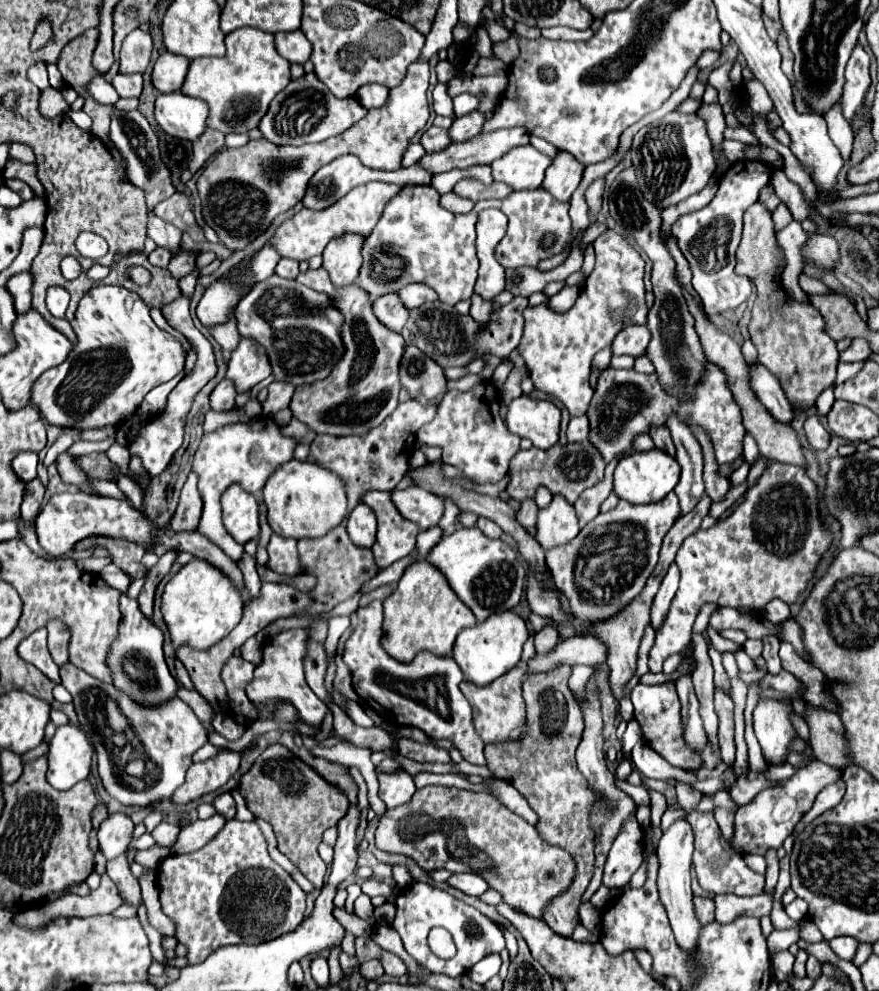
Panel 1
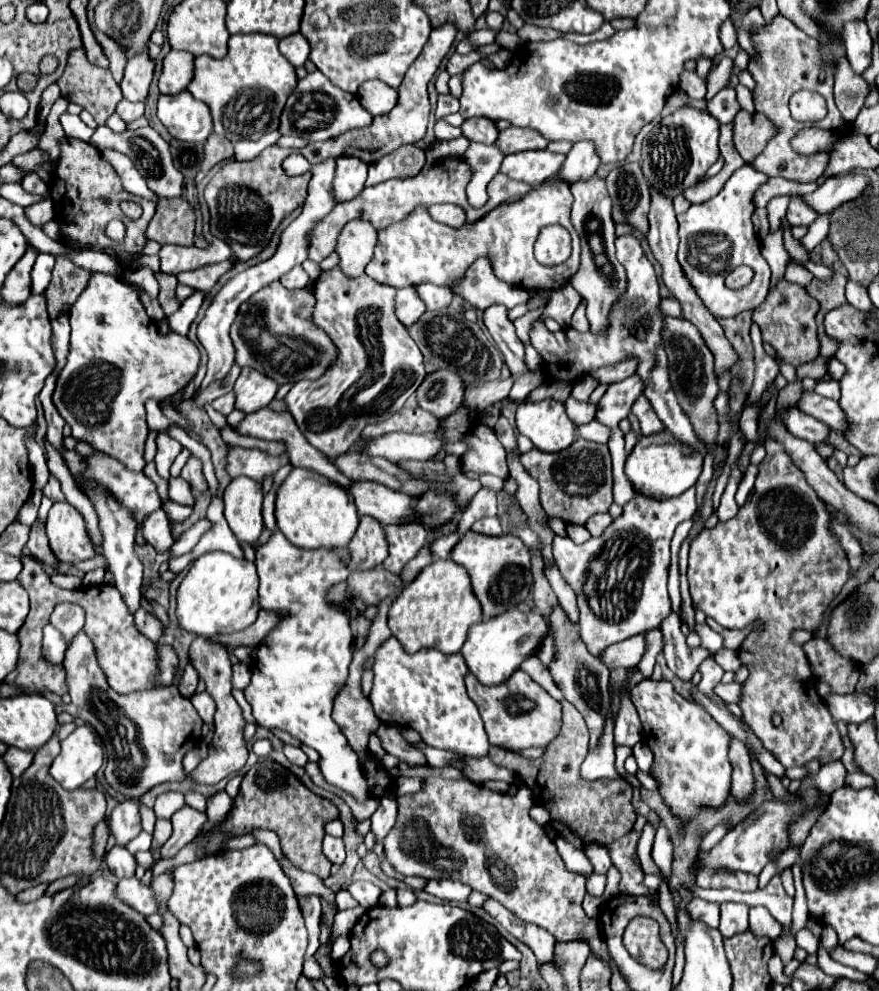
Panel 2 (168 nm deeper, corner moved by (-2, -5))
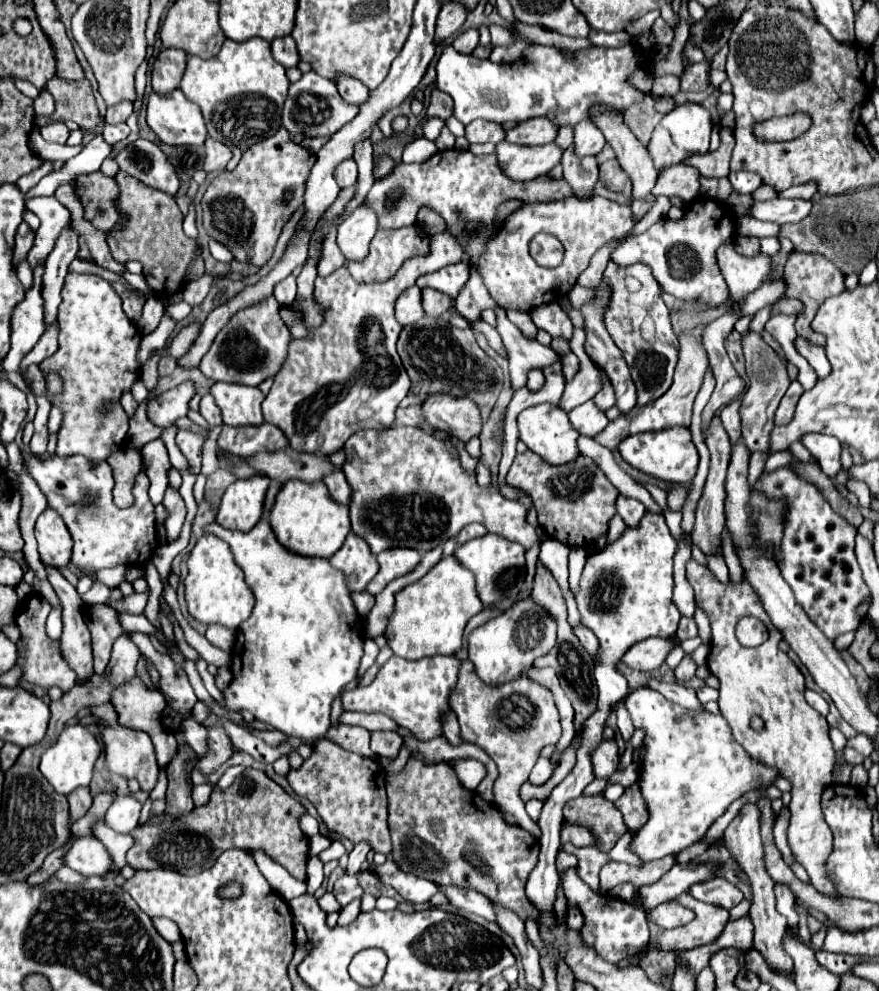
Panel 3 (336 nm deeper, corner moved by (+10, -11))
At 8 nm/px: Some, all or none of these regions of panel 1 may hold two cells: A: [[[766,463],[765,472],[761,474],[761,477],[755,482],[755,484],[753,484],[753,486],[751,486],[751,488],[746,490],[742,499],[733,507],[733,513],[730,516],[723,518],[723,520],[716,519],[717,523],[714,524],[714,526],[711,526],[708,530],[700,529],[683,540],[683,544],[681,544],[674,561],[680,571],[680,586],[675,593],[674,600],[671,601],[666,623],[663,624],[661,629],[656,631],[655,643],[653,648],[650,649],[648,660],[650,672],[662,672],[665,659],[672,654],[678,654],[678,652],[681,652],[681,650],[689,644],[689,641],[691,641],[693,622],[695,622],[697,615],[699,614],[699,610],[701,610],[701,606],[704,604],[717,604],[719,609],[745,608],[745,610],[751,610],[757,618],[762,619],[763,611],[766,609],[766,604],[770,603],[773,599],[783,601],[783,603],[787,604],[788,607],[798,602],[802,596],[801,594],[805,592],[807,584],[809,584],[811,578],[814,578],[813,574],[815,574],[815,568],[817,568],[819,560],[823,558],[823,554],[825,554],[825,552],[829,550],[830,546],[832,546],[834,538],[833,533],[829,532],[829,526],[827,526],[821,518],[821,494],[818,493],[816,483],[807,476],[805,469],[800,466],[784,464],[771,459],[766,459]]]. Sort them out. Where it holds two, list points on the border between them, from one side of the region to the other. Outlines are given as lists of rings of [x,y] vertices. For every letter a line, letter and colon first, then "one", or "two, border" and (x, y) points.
A: one

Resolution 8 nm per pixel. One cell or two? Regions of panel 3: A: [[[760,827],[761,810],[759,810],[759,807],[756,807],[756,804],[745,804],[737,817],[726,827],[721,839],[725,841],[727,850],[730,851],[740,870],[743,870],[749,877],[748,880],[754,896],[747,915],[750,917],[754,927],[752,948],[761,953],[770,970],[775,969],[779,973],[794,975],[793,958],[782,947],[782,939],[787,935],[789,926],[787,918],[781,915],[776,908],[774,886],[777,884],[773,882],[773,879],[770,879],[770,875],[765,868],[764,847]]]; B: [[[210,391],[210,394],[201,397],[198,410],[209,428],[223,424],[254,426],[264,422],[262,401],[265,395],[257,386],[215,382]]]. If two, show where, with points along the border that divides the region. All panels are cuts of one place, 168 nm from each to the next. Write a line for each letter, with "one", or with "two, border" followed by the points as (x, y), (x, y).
A: one
B: two, border (210, 393), (220, 411), (223, 423)

